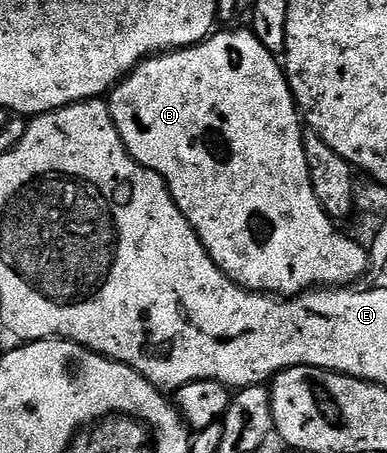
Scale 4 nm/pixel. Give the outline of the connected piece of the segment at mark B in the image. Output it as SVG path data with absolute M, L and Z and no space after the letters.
M219 29L210 37L203 40L202 43L197 43L193 47L185 47L181 51L168 51L158 55L152 55L138 63L131 70L130 75L116 85L109 93L109 106L111 108L111 116L115 122L117 133L121 137L121 141L125 145L125 149L130 155L135 158L142 167L148 167L150 171L156 171L160 177L167 183L169 193L173 197L173 201L177 205L177 209L181 209L181 213L189 221L189 225L193 225L193 229L197 233L197 237L201 241L201 245L205 245L205 249L209 253L209 257L213 257L215 264L224 271L233 282L239 286L247 288L249 291L262 291L268 295L277 295L280 297L290 297L292 295L302 295L304 291L312 289L322 289L324 287L346 287L354 284L356 281L362 280L369 271L369 251L366 246L362 247L359 243L354 243L347 235L342 235L338 231L336 220L331 219L321 209L321 205L317 201L317 193L313 193L313 185L309 181L309 165L305 161L305 149L303 148L303 137L305 134L304 128L301 126L301 116L299 108L295 106L295 96L291 94L291 86L287 83L287 76L284 68L281 66L280 60L276 56L269 53L269 49L265 49L265 45L261 45L261 41L257 41L254 31L244 29L244 31L235 31L239 29Z

